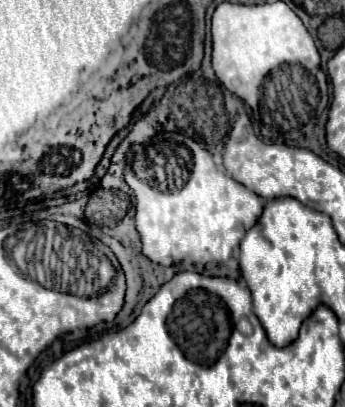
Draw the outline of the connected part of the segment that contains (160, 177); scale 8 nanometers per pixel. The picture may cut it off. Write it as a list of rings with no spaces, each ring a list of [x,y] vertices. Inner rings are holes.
[[[160,131],[158,135],[160,137],[154,137],[152,145],[148,147],[134,145],[128,153],[128,167],[124,169],[126,183],[136,193],[134,221],[142,237],[144,255],[162,267],[190,261],[198,271],[202,271],[202,267],[206,267],[208,263],[214,263],[214,265],[226,263],[232,257],[234,249],[244,239],[246,231],[258,223],[264,209],[260,197],[248,191],[244,185],[236,183],[226,173],[222,173],[214,165],[212,155],[200,143],[188,139],[182,133]]]

